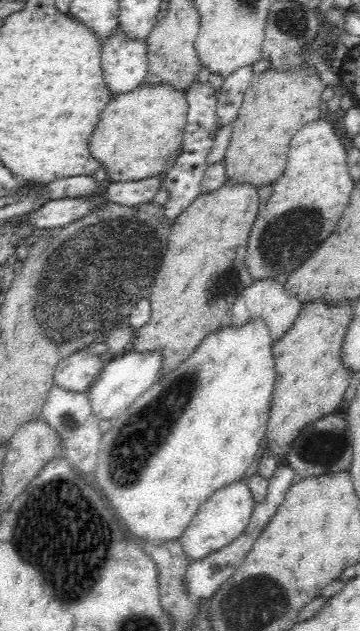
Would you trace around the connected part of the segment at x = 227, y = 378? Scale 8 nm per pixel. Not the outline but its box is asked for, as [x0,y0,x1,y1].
[92,318,276,545]

